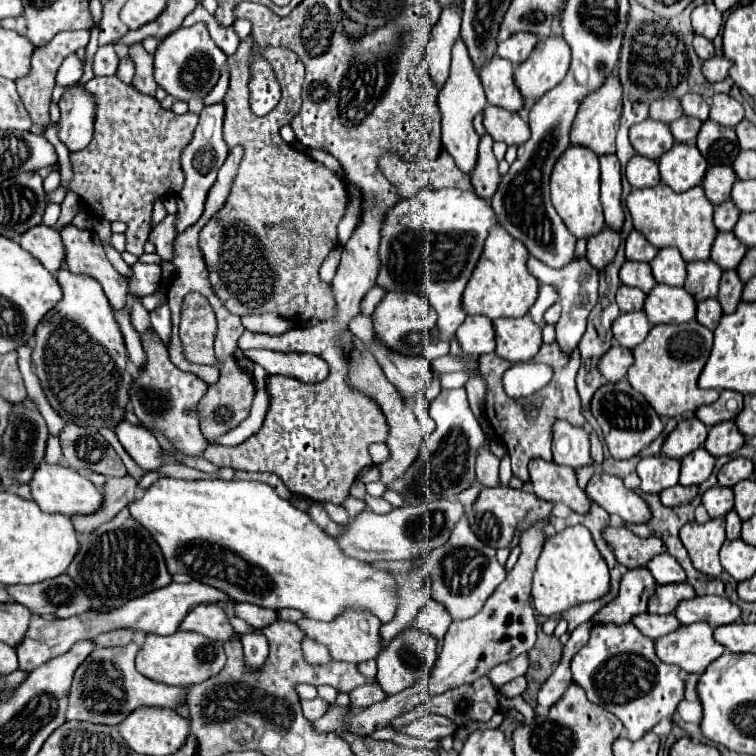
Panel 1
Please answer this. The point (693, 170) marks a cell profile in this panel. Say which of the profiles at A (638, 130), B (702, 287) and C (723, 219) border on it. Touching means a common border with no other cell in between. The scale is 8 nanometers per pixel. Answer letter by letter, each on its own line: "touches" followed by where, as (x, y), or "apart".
A: touches (666, 151)
B: apart
C: apart

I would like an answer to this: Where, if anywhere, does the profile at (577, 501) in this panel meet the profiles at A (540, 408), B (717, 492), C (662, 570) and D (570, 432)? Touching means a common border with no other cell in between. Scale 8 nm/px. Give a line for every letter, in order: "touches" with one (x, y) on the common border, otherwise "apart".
A: touches (530, 461)
B: apart
C: apart
D: touches (562, 464)

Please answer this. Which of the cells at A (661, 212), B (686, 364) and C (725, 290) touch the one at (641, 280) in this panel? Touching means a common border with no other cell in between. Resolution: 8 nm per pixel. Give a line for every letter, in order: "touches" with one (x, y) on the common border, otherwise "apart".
A: apart
B: apart
C: apart

